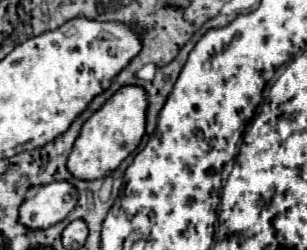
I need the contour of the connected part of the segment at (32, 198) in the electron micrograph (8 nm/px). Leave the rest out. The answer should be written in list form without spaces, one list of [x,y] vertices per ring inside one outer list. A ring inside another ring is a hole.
[[[51,182],[25,198],[19,208],[19,224],[31,230],[43,230],[61,222],[77,204],[77,190],[67,182]]]

